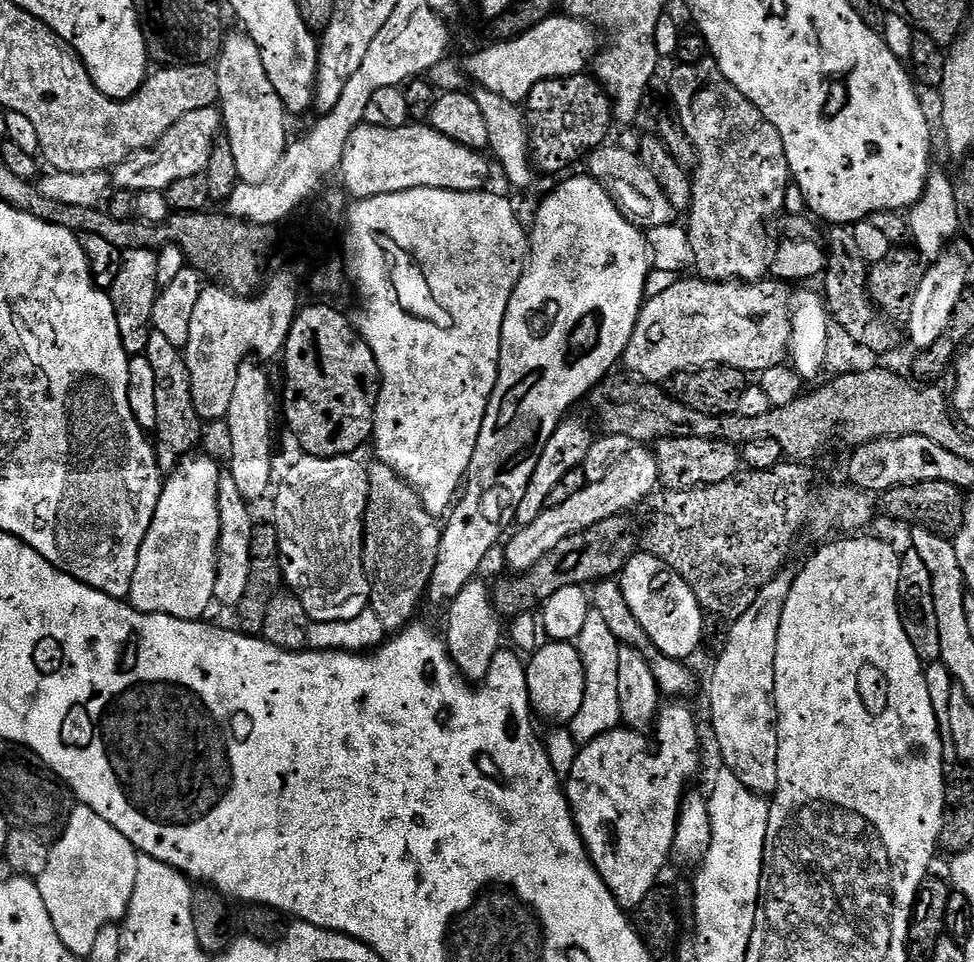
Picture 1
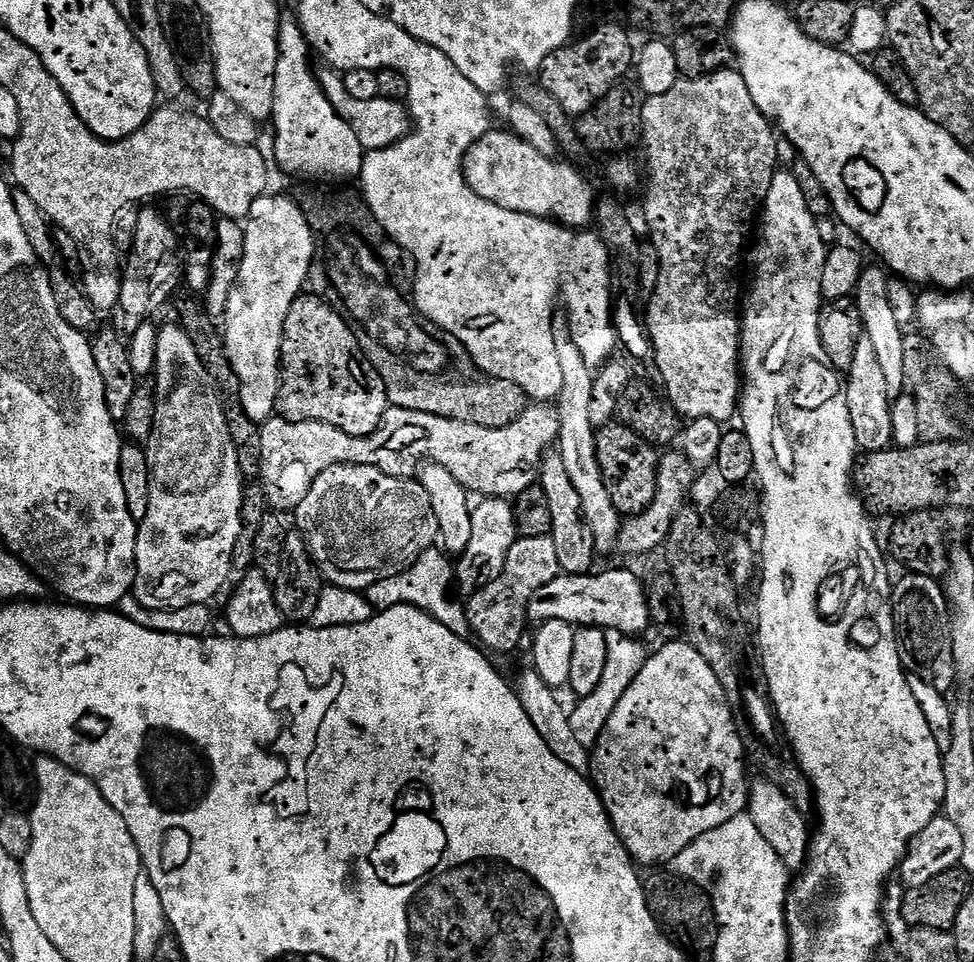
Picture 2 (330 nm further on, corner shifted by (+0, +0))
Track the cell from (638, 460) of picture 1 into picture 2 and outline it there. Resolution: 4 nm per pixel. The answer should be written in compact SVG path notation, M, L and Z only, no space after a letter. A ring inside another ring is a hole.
M548 536L517 538L514 546L510 546L510 554L506 554L506 566L502 566L498 578L483 588L477 588L473 596L467 597L466 611L471 635L476 635L475 639L489 653L514 651L524 640L530 598L534 598L534 594L538 594L546 582L554 582L558 575L561 575L558 554L554 542Z

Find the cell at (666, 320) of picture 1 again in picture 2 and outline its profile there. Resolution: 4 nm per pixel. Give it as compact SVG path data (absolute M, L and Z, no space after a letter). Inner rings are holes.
M536 402L524 409L521 416L514 422L510 422L510 426L502 426L501 428L487 428L486 426L474 426L474 422L454 422L450 418L438 418L434 414L422 414L418 410L402 410L401 408L389 407L386 414L382 418L382 422L378 426L378 430L374 430L374 434L369 436L351 436L342 430L338 430L329 424L322 422L314 422L313 420L303 420L302 422L294 422L293 420L285 420L283 416L273 415L271 420L265 420L260 424L260 449L262 450L262 458L260 459L260 470L258 473L258 483L264 488L264 499L269 509L277 508L280 512L295 513L296 507L300 505L300 500L306 498L306 494L310 490L310 486L318 478L318 474L322 474L326 470L330 470L339 464L361 464L362 466L374 466L378 470L382 470L387 476L398 476L408 478L413 475L425 462L437 464L446 470L450 470L450 474L454 474L454 478L458 478L458 482L470 494L477 492L480 498L515 498L524 493L528 488L533 487L537 483L538 473L540 472L540 464L543 462L546 453L560 439L560 410L559 407L553 406L548 402Z

